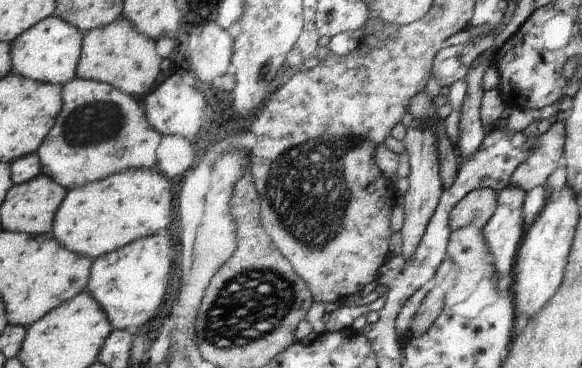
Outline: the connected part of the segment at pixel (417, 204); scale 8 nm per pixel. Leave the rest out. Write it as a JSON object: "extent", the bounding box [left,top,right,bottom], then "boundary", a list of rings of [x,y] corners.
{"extent":[401,121,443,261],"boundary":[[[412,121],[412,125],[405,129],[405,135],[401,141],[405,153],[408,155],[407,163],[409,164],[409,173],[406,180],[408,181],[407,189],[402,195],[403,219],[401,232],[401,257],[404,261],[409,261],[413,251],[420,245],[420,240],[424,237],[425,228],[428,221],[436,211],[436,205],[443,195],[441,180],[438,174],[437,151],[435,151],[435,135],[431,129],[429,121],[417,123]]]}

